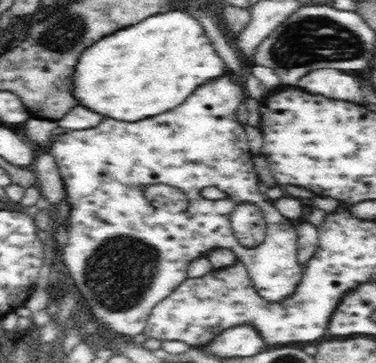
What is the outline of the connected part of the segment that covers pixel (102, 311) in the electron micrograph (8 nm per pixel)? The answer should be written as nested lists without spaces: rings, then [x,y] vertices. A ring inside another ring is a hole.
[[[223,76],[219,80],[211,80],[211,84],[203,84],[203,88],[199,88],[199,92],[194,92],[193,96],[185,99],[178,107],[173,108],[171,112],[163,112],[157,116],[150,116],[137,122],[111,120],[111,118],[103,118],[101,124],[97,124],[95,128],[86,128],[85,130],[72,130],[68,133],[63,133],[61,136],[56,136],[50,146],[49,152],[55,157],[57,166],[59,167],[63,181],[65,182],[66,199],[70,203],[70,227],[68,228],[68,238],[64,248],[61,250],[63,255],[64,264],[66,265],[69,278],[72,278],[76,289],[81,293],[81,300],[85,302],[90,308],[91,317],[95,318],[97,322],[100,322],[103,326],[106,326],[109,330],[123,334],[127,337],[135,336],[144,332],[144,328],[147,326],[147,321],[151,311],[161,301],[164,301],[170,294],[177,290],[184,280],[189,278],[188,264],[195,259],[208,258],[211,251],[217,249],[227,249],[236,254],[239,261],[243,263],[243,266],[248,270],[251,277],[253,286],[258,290],[258,293],[265,299],[271,302],[279,302],[285,300],[287,297],[294,293],[294,290],[299,286],[301,282],[304,265],[302,265],[297,258],[298,255],[298,234],[292,221],[281,215],[277,209],[275,209],[272,200],[270,200],[265,194],[259,191],[259,178],[256,167],[254,166],[254,155],[251,152],[249,146],[249,139],[245,132],[245,127],[239,120],[237,120],[237,106],[245,102],[247,94],[244,91],[243,85],[235,83],[233,80],[229,80],[229,76]],[[153,184],[165,184],[170,185],[179,190],[183,190],[188,195],[190,205],[187,206],[186,211],[182,213],[170,214],[162,209],[156,209],[153,205],[147,202],[147,199],[140,194],[141,188],[147,187]],[[217,187],[222,192],[227,194],[223,199],[205,199],[199,195],[201,188]],[[241,203],[251,203],[258,206],[263,210],[263,216],[265,216],[266,222],[266,237],[261,244],[255,244],[253,247],[247,247],[241,242],[236,240],[236,236],[232,231],[230,214],[235,210],[237,205]]]

